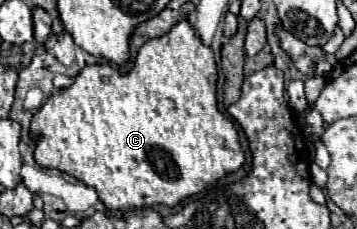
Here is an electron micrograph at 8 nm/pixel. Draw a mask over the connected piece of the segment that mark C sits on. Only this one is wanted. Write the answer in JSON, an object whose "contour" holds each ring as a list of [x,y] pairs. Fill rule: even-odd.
{"contour":[[[188,20],[178,22],[168,34],[148,40],[138,56],[136,56],[136,64],[130,70],[130,74],[120,74],[118,70],[114,70],[108,64],[94,64],[94,66],[86,66],[74,80],[72,86],[68,86],[62,94],[52,94],[44,106],[34,114],[32,118],[32,136],[36,140],[36,150],[34,150],[34,158],[42,168],[58,168],[70,176],[74,176],[76,180],[84,182],[86,186],[96,188],[96,192],[100,194],[100,200],[104,202],[104,206],[108,210],[130,210],[130,208],[150,207],[155,204],[162,204],[168,208],[178,206],[184,198],[190,198],[198,192],[202,192],[206,186],[214,184],[216,180],[224,178],[226,174],[232,174],[236,170],[242,168],[242,164],[246,162],[246,156],[242,152],[240,140],[238,140],[238,130],[236,126],[218,110],[218,100],[216,100],[216,82],[218,82],[218,70],[216,70],[216,62],[214,62],[214,54],[208,46],[202,44],[202,40],[196,36],[196,32],[192,30],[192,26],[188,24]]]}

